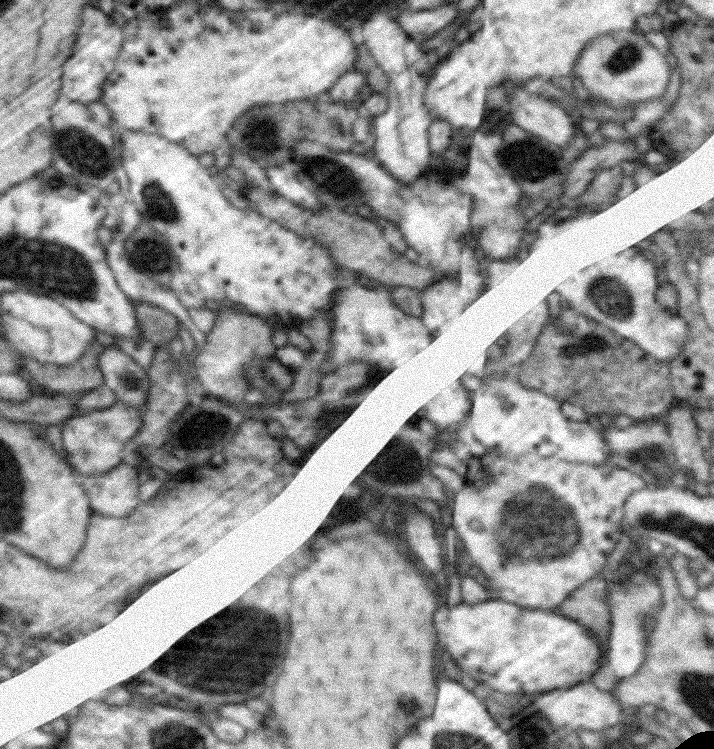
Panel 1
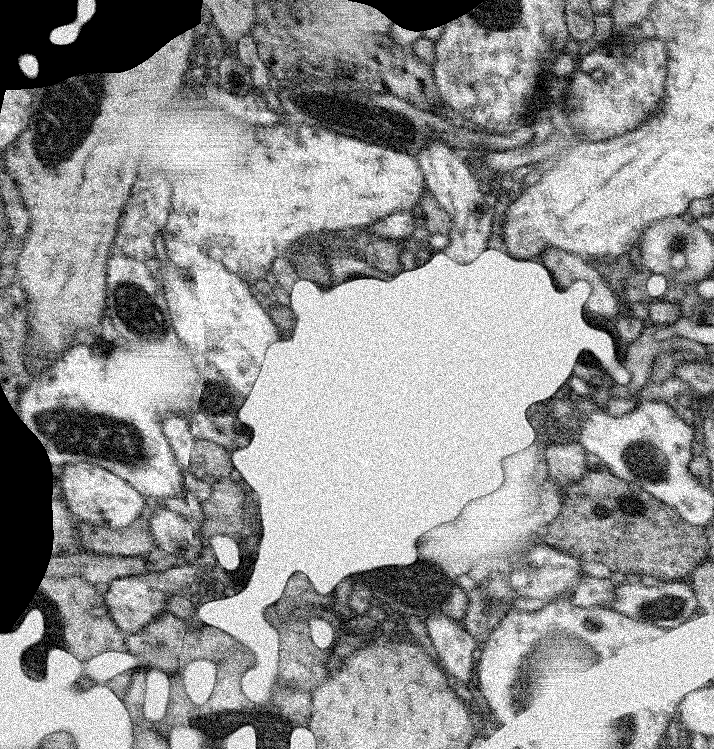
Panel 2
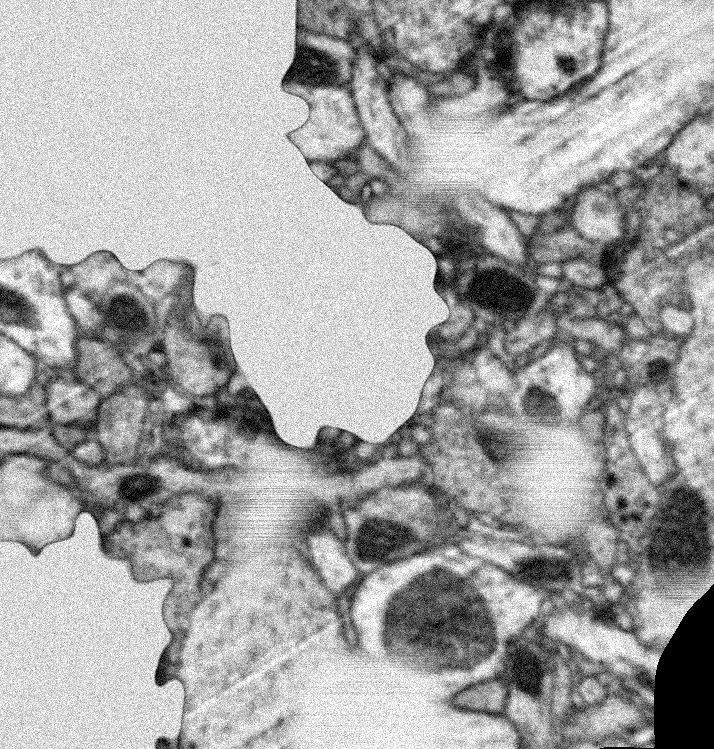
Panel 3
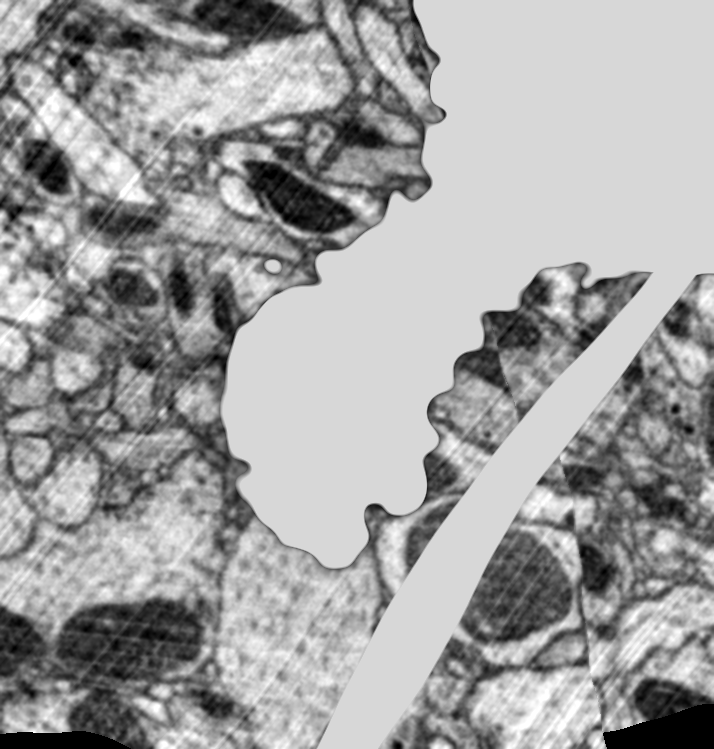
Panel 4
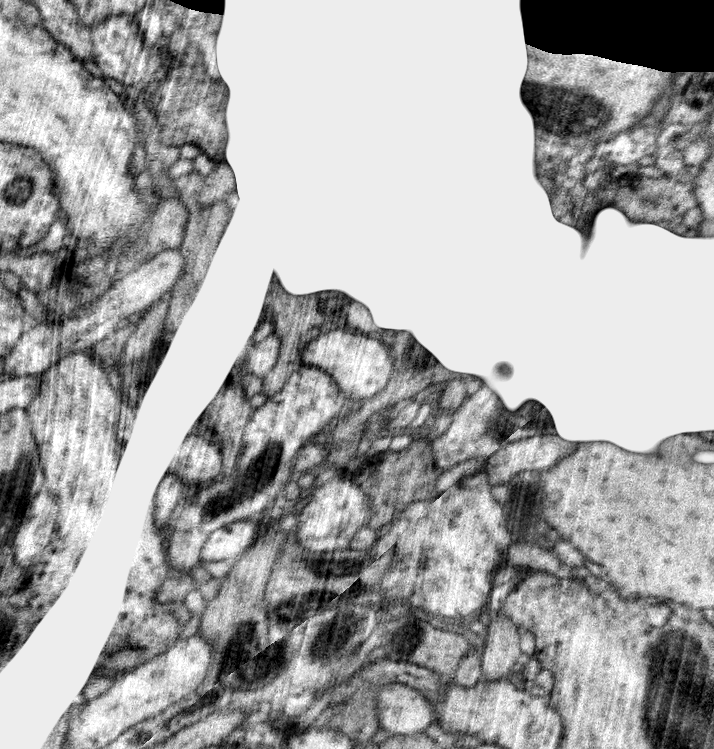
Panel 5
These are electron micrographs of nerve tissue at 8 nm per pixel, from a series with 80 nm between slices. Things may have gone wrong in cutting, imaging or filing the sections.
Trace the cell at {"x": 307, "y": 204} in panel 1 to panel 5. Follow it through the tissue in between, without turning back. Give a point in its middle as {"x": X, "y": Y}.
{"x": 233, "y": 539}

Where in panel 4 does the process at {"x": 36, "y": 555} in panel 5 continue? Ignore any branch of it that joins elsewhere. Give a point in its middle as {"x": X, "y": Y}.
{"x": 157, "y": 15}

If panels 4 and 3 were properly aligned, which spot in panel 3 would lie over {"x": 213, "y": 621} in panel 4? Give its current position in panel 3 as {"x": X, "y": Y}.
{"x": 174, "y": 656}

